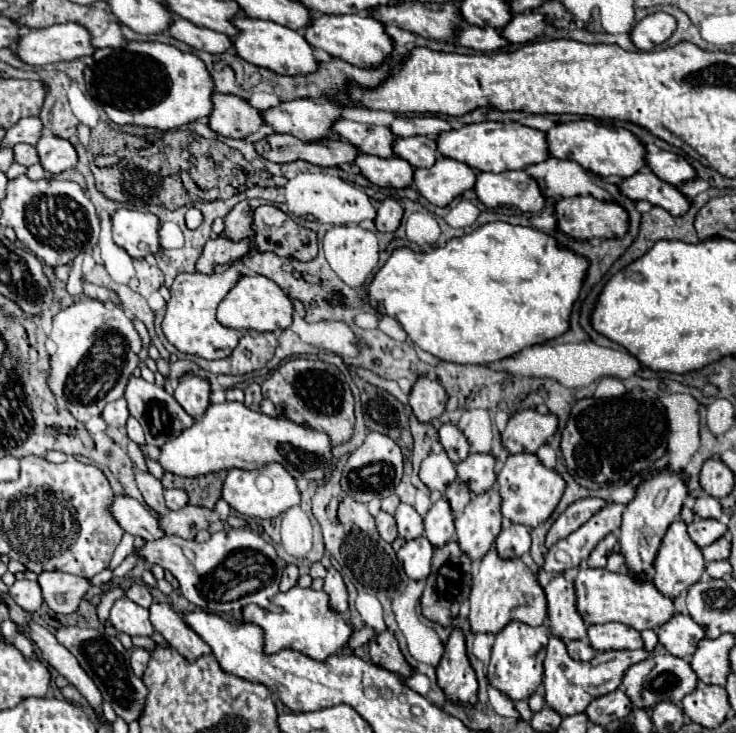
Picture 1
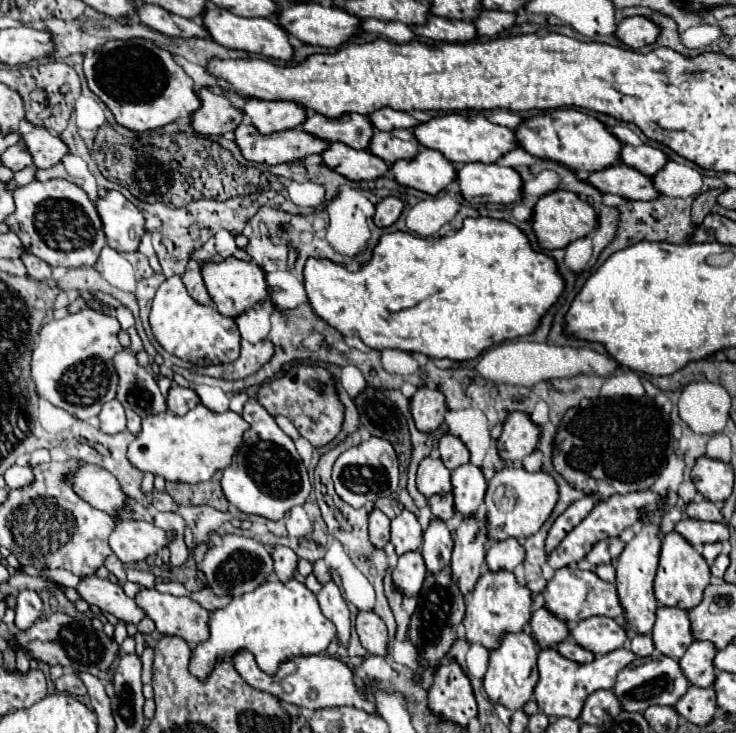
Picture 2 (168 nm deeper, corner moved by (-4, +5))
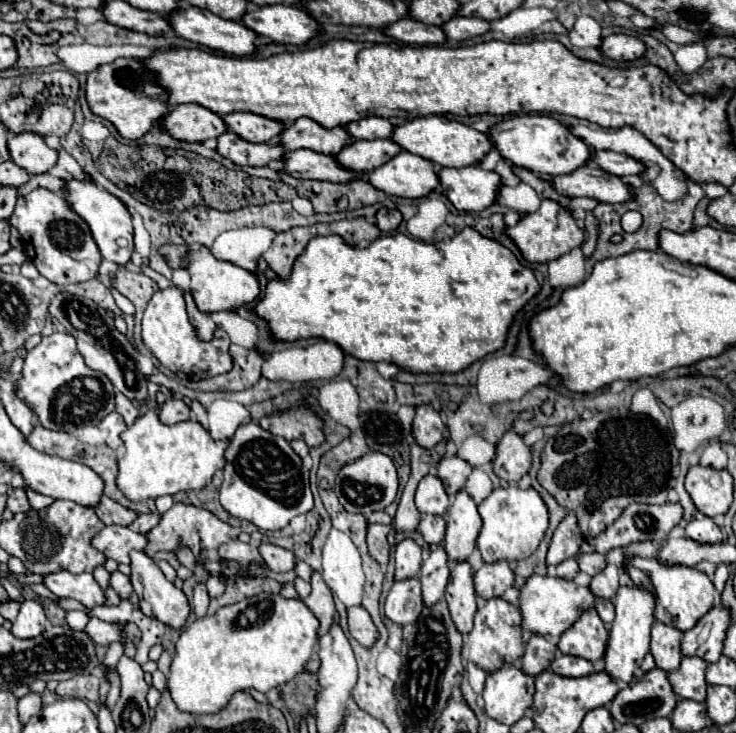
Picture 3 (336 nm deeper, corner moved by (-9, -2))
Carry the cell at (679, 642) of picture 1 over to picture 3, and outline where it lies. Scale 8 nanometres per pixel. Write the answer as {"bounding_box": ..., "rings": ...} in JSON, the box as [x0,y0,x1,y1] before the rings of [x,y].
{"bounding_box":[649,622,681,672],"rings":[[[655,622],[651,628],[651,646],[649,652],[655,658],[657,668],[671,672],[679,668],[681,662],[681,632],[677,632],[675,628],[669,628],[661,622]]]}

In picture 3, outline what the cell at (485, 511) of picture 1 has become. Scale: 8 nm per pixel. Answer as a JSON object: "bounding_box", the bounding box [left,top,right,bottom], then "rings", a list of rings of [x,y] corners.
{"bounding_box":[445,562,477,636],"rings":[[[467,562],[453,564],[445,590],[445,600],[457,632],[461,632],[463,636],[469,634],[473,630],[473,616],[477,612],[477,596],[473,592],[471,566]]]}

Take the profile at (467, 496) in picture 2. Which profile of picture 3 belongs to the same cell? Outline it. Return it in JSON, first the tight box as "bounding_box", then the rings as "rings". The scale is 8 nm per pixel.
{"bounding_box":[445,490,481,562],"rings":[[[461,490],[451,502],[447,516],[447,532],[445,532],[445,552],[449,562],[463,562],[475,550],[477,532],[481,530],[481,516],[477,512],[477,504],[469,498],[465,490]]]}

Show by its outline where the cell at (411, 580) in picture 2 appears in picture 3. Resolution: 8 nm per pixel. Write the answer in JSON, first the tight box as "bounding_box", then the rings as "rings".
{"bounding_box":[385,578,421,626],"rings":[[[417,578],[403,580],[401,584],[393,584],[387,600],[385,600],[385,618],[393,620],[399,626],[413,624],[421,614],[421,584]]]}

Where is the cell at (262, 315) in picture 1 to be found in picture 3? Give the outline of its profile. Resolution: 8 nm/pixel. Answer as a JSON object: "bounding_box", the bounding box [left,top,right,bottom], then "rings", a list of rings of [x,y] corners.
{"bounding_box":[185,246,259,312],"rings":[[[201,246],[185,256],[185,268],[191,274],[191,296],[201,312],[235,310],[241,304],[251,304],[259,296],[259,282],[253,272],[243,270],[231,262],[217,260],[209,248]]]}

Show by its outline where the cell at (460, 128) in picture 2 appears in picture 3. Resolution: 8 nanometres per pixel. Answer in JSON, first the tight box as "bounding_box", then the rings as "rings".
{"bounding_box":[391,116,493,166],"rings":[[[419,116],[411,118],[393,128],[391,140],[399,144],[403,150],[417,154],[425,160],[431,160],[437,166],[473,166],[477,164],[489,150],[493,150],[493,142],[483,134],[469,126],[463,126],[455,120],[447,120],[445,116]]]}

